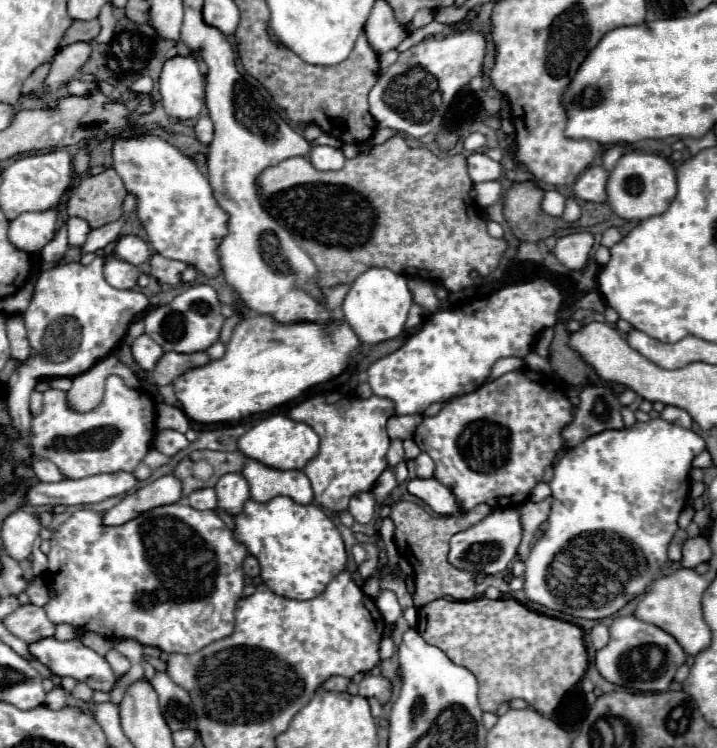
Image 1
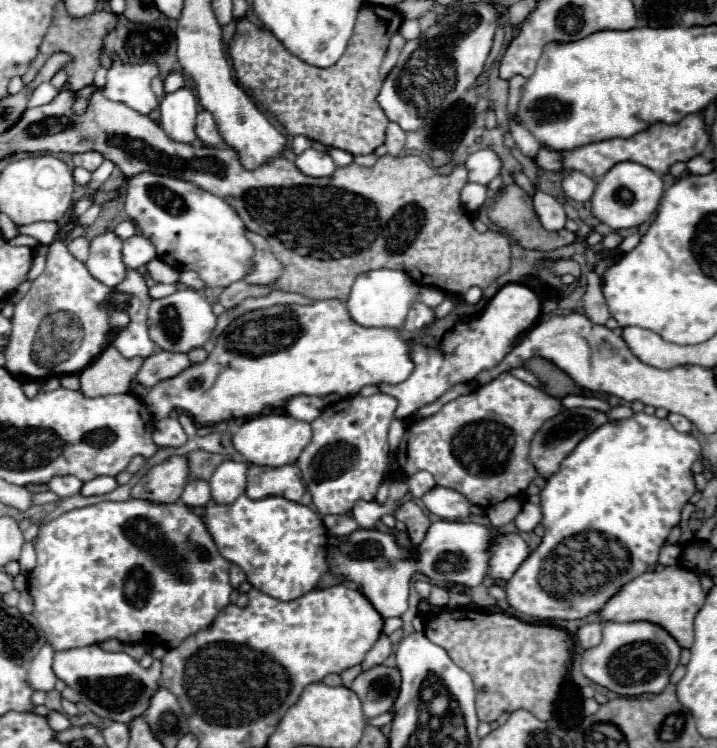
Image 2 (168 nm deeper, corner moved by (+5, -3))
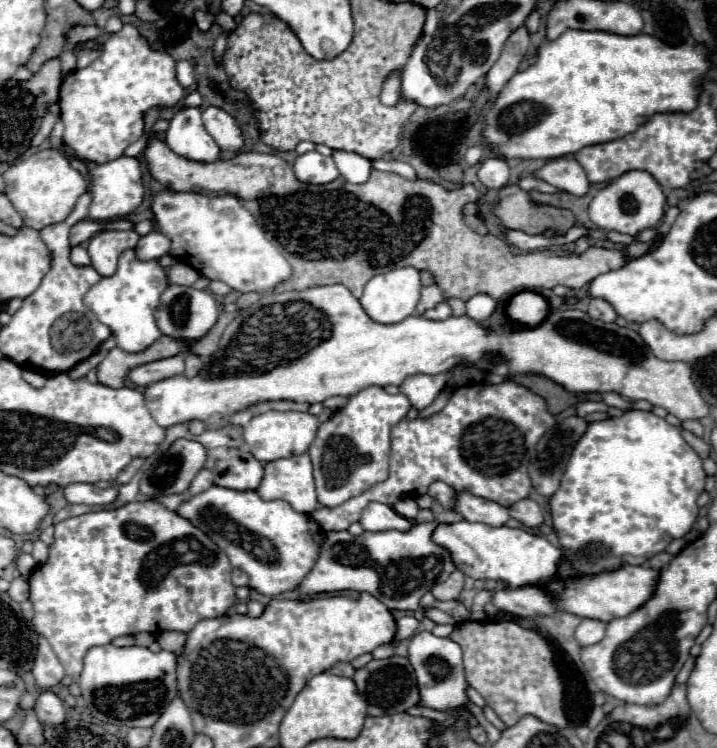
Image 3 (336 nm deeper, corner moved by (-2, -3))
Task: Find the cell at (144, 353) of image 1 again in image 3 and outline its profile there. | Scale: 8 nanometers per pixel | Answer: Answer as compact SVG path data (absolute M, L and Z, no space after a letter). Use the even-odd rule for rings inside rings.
M126 250L122 252L120 260L118 260L118 270L114 276L102 278L98 284L94 284L86 296L84 296L84 304L96 314L96 318L106 324L116 340L118 346L126 352L142 352L146 350L150 344L154 344L154 340L158 340L158 336L162 336L162 332L158 330L156 322L154 322L154 310L160 304L160 296L166 290L168 280L166 280L166 270L156 262L140 262L134 256L134 250Z

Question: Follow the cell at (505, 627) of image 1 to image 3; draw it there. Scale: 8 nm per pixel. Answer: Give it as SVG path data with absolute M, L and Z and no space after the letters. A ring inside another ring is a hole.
M464 620L456 624L450 638L464 652L468 684L480 692L486 706L490 706L506 726L514 726L526 714L552 726L568 726L562 710L562 680L554 664L552 646L544 636L512 620Z

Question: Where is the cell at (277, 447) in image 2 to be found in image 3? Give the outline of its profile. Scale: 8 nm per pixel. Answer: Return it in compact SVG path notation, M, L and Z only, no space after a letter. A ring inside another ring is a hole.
M264 412L260 416L254 416L244 426L244 442L248 444L250 454L260 462L272 462L280 458L290 458L308 452L308 446L312 444L318 430L318 418L308 412Z

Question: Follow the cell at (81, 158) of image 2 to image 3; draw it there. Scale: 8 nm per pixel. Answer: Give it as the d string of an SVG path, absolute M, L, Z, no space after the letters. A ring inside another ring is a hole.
M126 24L102 44L102 56L62 80L60 108L64 120L64 142L82 160L114 160L142 136L142 116L152 106L176 106L184 88L176 80L176 62L166 52L154 52L138 30Z

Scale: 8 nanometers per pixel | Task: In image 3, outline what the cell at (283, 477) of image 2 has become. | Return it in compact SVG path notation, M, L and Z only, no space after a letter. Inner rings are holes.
M308 454L274 460L264 466L264 478L256 490L264 500L286 500L294 510L312 514L318 508Z

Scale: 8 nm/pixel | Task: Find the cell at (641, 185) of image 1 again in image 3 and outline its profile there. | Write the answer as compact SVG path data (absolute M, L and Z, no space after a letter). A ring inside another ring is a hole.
M630 170L618 176L614 182L610 182L606 188L598 190L598 194L592 198L588 206L588 216L602 230L618 230L622 234L634 236L640 230L654 228L660 224L664 216L664 204L666 204L664 190L654 180L654 176L642 170Z

